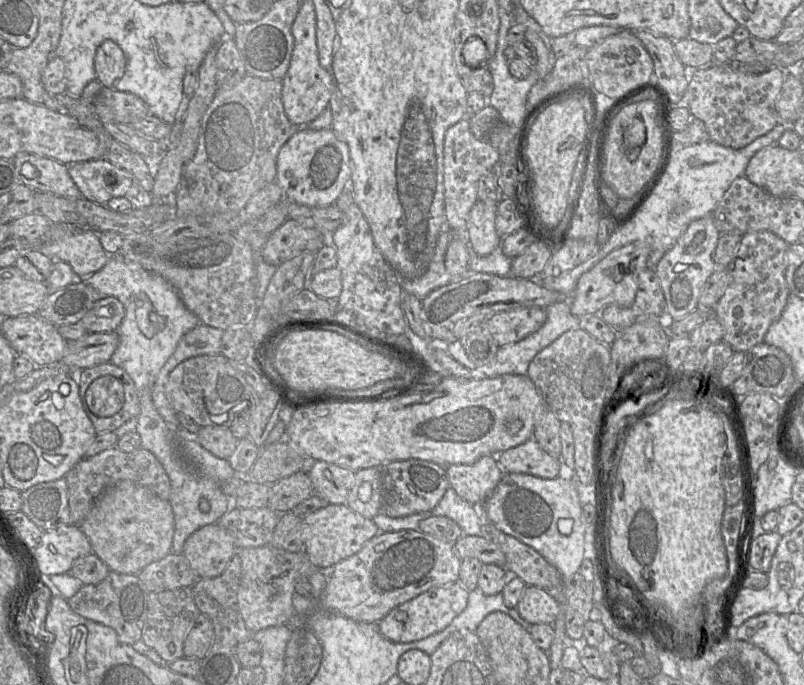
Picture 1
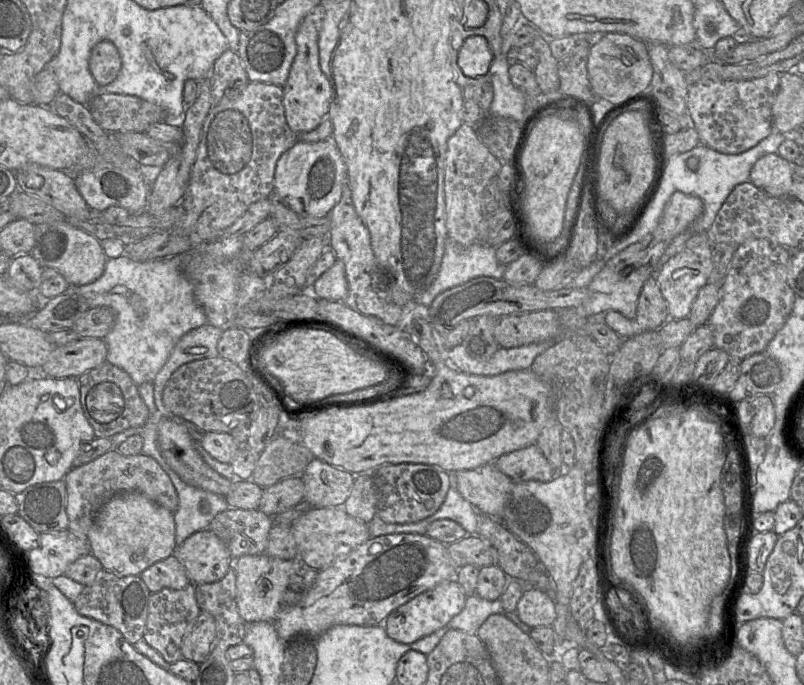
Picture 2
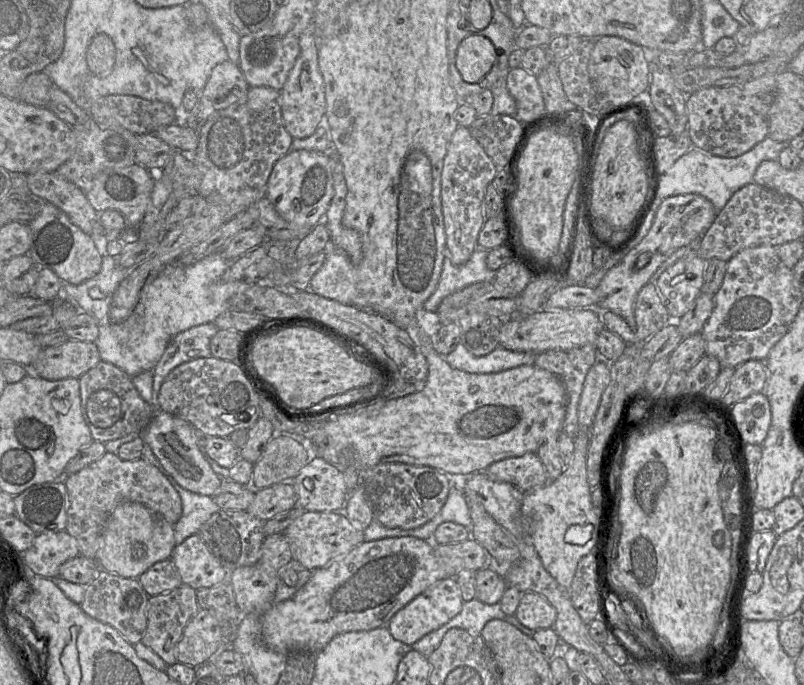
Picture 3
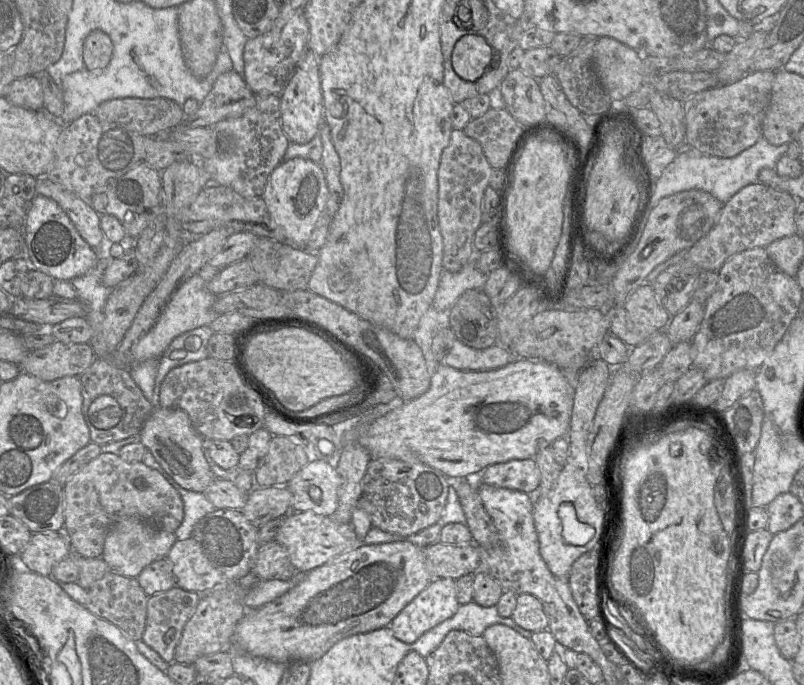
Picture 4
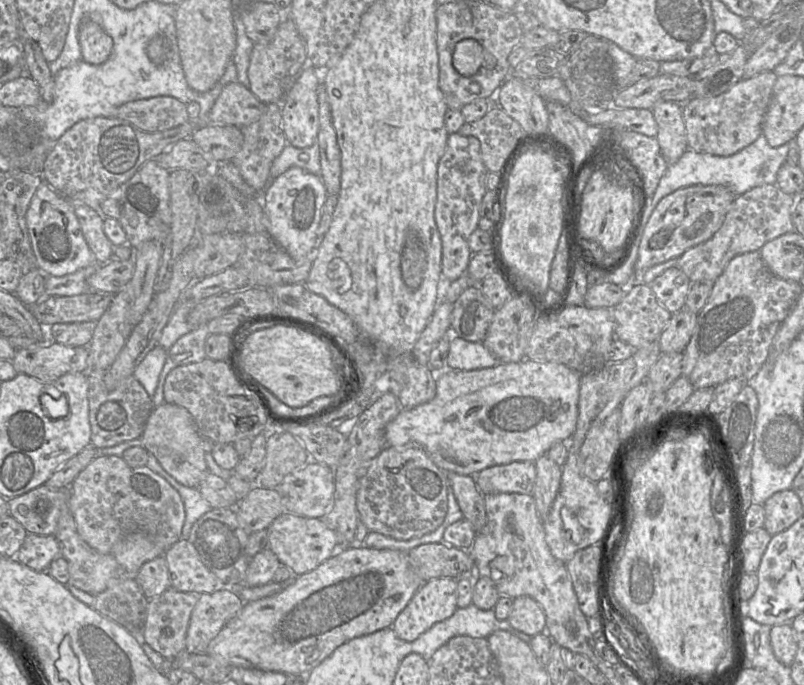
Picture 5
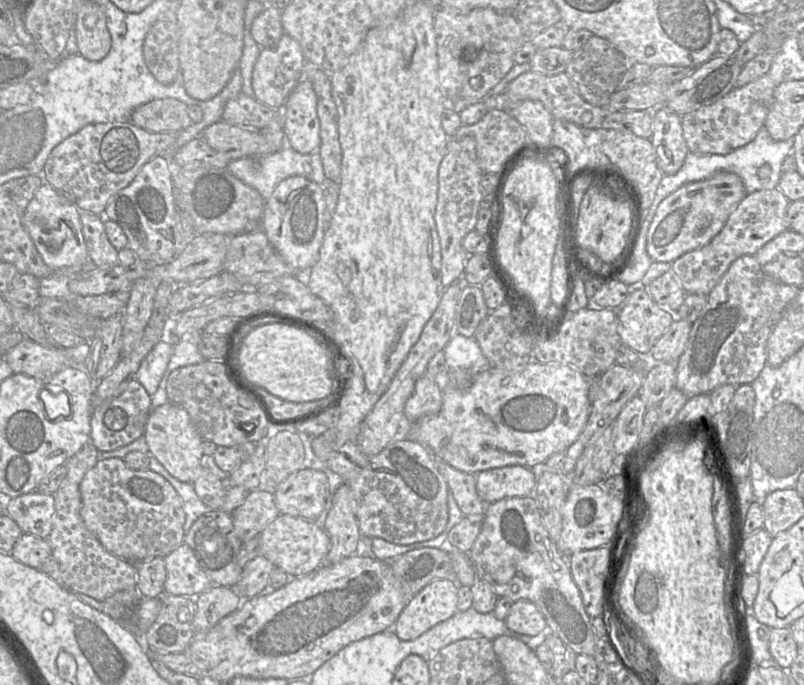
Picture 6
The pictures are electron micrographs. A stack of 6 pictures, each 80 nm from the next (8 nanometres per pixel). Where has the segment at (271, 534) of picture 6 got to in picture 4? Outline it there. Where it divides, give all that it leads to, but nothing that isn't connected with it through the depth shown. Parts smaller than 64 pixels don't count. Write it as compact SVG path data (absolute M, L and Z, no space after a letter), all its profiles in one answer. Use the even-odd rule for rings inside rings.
M312 511L290 512L284 516L275 540L286 549L290 564L295 570L306 573L362 542L350 523L341 523L333 517L318 515Z

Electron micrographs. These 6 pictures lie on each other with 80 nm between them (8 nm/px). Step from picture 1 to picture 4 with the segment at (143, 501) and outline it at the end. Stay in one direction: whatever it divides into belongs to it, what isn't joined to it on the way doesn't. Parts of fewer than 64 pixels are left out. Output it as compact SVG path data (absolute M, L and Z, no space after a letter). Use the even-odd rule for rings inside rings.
M136 517L122 518L107 535L101 557L111 571L136 578L146 566L165 558L176 540L174 532L157 528Z

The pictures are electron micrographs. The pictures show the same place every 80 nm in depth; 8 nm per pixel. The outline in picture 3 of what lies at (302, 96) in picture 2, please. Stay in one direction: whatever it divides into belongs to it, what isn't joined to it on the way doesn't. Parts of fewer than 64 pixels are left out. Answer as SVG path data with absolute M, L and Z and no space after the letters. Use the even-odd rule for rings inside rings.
M307 30L301 34L299 45L300 54L280 91L282 120L293 139L302 139L312 135L326 110L324 80L318 66L318 41L312 32Z

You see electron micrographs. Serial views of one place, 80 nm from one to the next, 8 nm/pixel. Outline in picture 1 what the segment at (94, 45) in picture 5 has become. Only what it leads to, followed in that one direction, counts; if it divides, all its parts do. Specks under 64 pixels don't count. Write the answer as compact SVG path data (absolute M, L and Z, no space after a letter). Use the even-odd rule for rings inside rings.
M105 40L97 48L94 58L96 80L104 88L113 88L124 75L126 58L121 48L112 40Z

